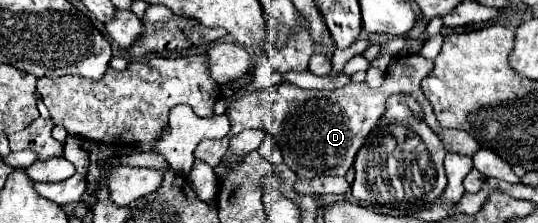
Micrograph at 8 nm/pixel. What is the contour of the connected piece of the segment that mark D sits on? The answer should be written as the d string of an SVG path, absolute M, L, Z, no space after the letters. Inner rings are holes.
M404 55L396 57L384 77L384 83L378 91L368 91L366 83L348 83L336 91L314 91L314 89L300 89L292 83L280 83L268 89L260 89L254 93L240 95L246 85L252 81L250 75L244 75L232 83L220 85L216 91L216 99L226 99L227 111L231 123L230 131L220 141L200 141L194 157L208 163L210 167L216 167L226 149L232 136L237 135L245 129L264 129L266 135L278 145L278 149L284 153L284 163L298 175L298 177L316 177L316 175L336 175L344 177L346 171L352 167L354 157L358 149L364 145L364 139L368 133L376 127L380 115L384 113L386 99L394 93L406 93L414 95L418 103L424 107L424 117L430 129L438 135L438 139L444 143L448 153L468 155L474 157L474 153L480 149L480 143L472 139L468 133L458 129L446 129L438 123L432 105L424 97L420 89L420 81L432 71L434 61L424 59L422 55ZM236 95L236 99L232 99Z

